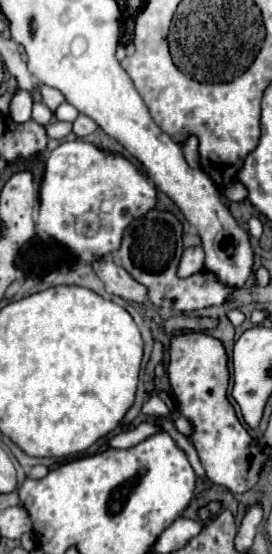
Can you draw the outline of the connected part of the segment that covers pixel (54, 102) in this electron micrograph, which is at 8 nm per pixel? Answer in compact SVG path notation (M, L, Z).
M40 85L40 93L42 93L42 103L54 111L62 101L64 101L64 95L60 91L56 91L54 87L48 87L48 85Z

